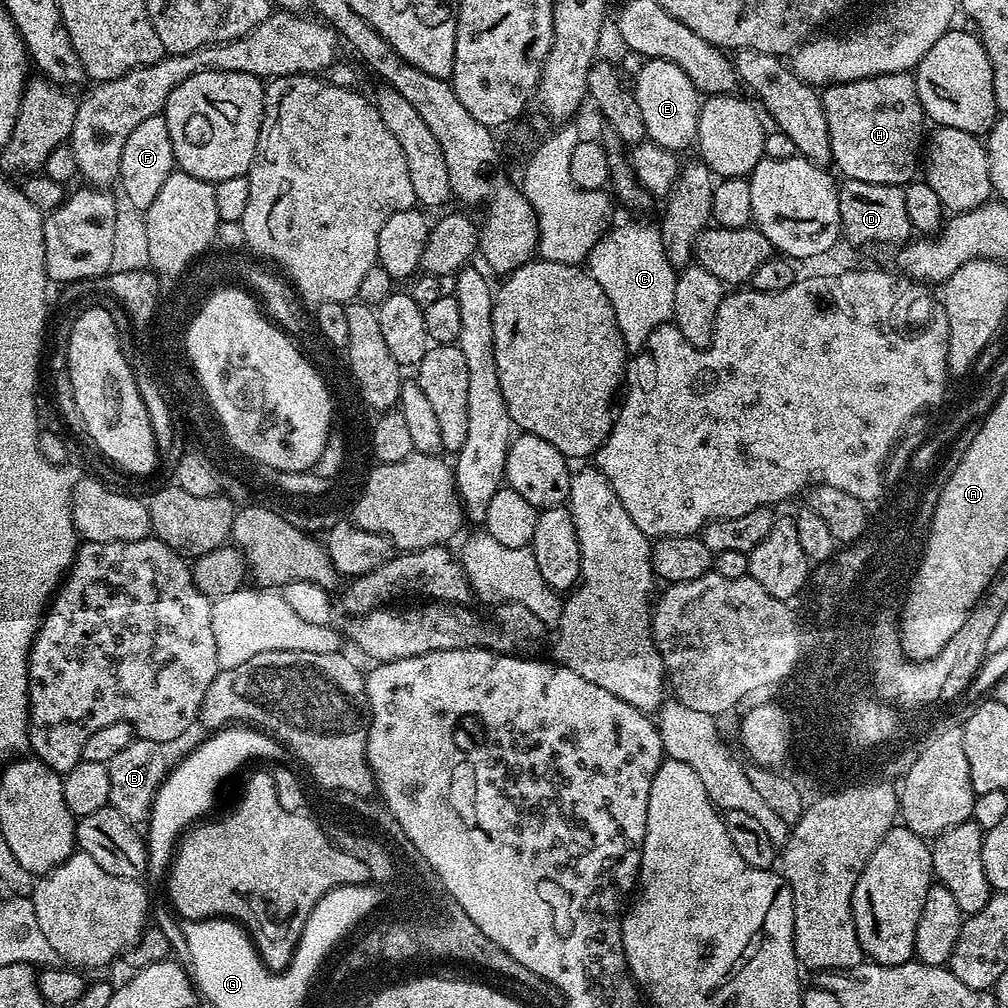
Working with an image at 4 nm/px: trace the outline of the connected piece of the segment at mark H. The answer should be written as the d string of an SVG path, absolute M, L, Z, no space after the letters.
M895 72L854 82L830 84L823 89L820 101L826 110L826 126L830 126L832 164L844 180L907 186L917 179L916 163L921 163L922 145L926 140L926 117L912 72Z

